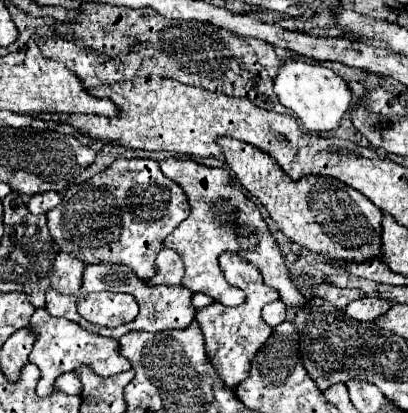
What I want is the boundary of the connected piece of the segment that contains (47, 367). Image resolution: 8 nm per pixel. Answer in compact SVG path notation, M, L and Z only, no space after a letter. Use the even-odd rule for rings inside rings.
M46 309L34 311L30 327L34 329L34 333L38 333L34 349L30 353L30 363L38 365L38 369L42 371L42 379L38 381L38 387L36 387L36 393L40 397L46 397L46 393L52 393L52 387L54 387L54 381L58 379L58 375L74 371L80 365L88 365L100 377L112 377L112 375L118 375L118 373L130 369L130 363L124 357L118 357L118 341L116 339L94 335L94 333L82 329L78 323L72 323L62 317L50 317L50 313L46 313Z

